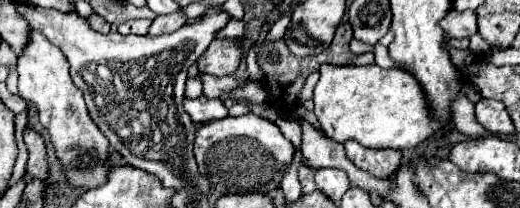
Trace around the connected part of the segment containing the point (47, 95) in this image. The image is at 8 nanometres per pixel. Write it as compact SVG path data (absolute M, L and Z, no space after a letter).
M32 31L26 51L18 57L18 77L18 95L36 107L38 119L48 129L56 157L64 167L68 185L82 191L104 185L110 171L108 139L102 135L102 131L98 131L98 127L94 127L94 121L86 111L84 95L70 79L68 63L62 51L50 45L42 33Z

